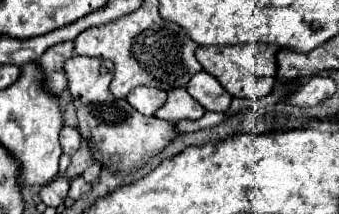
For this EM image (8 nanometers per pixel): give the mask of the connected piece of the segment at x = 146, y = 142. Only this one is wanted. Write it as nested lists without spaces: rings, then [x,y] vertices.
[[[73,55],[65,61],[65,75],[69,81],[69,93],[79,119],[79,133],[87,141],[91,155],[109,171],[133,173],[149,163],[157,153],[161,153],[179,135],[175,123],[157,119],[153,115],[143,115],[133,109],[125,99],[115,97],[109,91],[113,79],[113,65],[107,59],[93,59],[83,55]]]

